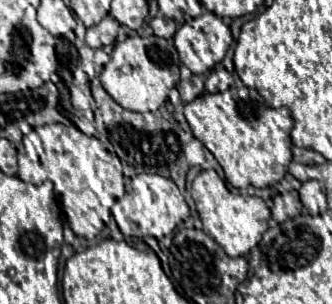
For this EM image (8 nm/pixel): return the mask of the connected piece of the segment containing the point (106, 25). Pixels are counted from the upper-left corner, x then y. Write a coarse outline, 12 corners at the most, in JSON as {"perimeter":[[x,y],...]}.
{"perimeter":[[105,16],[87,30],[91,48],[113,46],[121,24]]}

